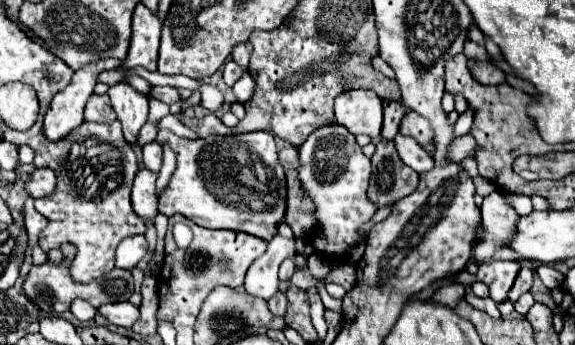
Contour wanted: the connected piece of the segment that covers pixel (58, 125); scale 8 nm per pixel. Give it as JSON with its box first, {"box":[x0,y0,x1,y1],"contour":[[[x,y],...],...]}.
{"box":[43,59,119,141],"contour":[[[105,59],[101,63],[89,63],[81,71],[75,71],[71,83],[65,91],[57,93],[45,113],[43,135],[49,141],[65,139],[75,127],[83,123],[83,109],[87,99],[93,95],[93,87],[97,83],[97,75],[107,69],[115,69],[119,63],[115,59]]]}

